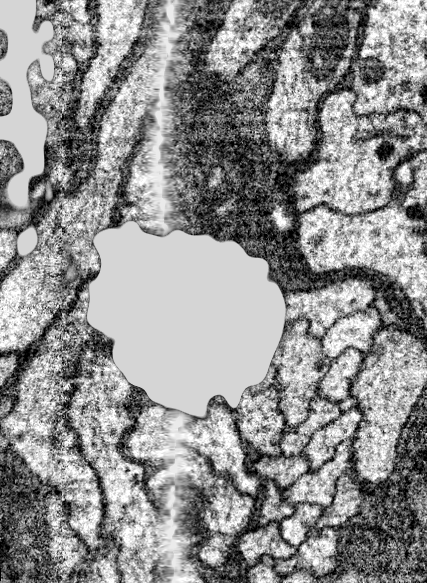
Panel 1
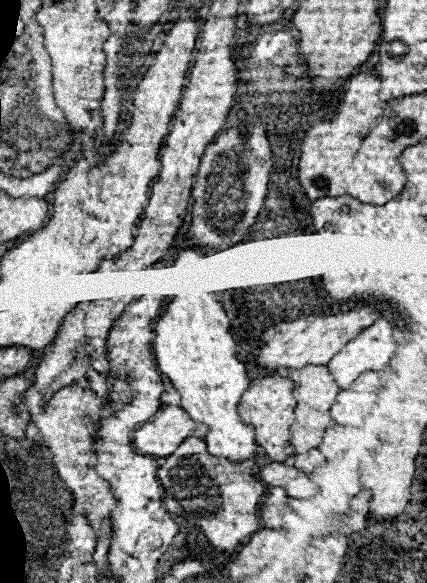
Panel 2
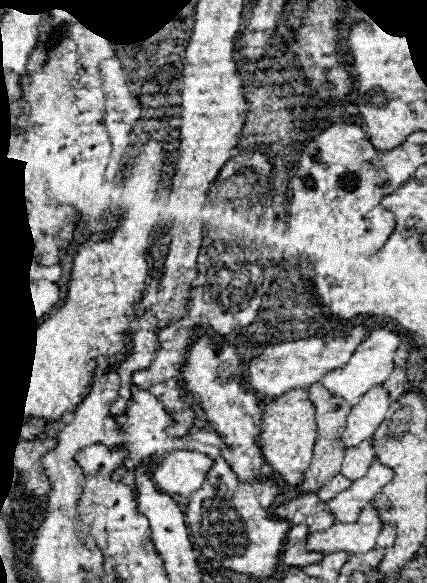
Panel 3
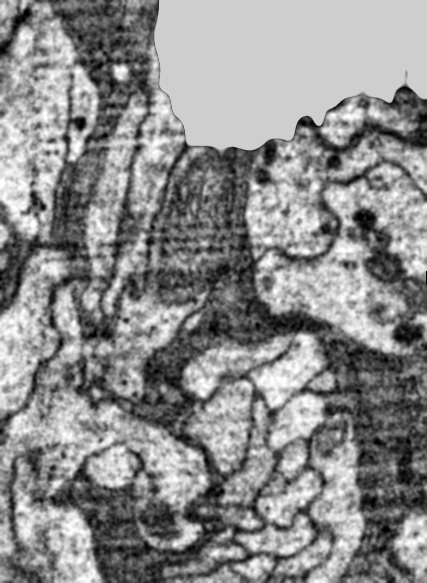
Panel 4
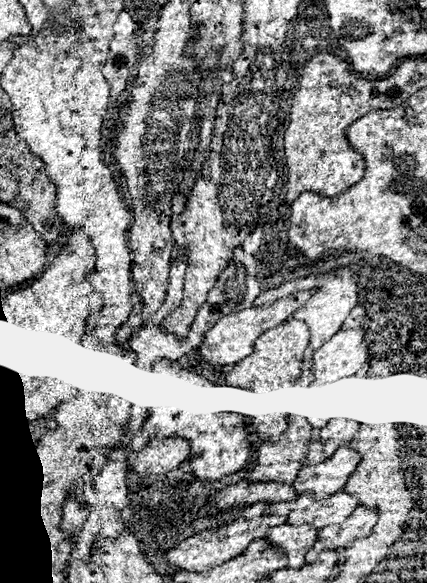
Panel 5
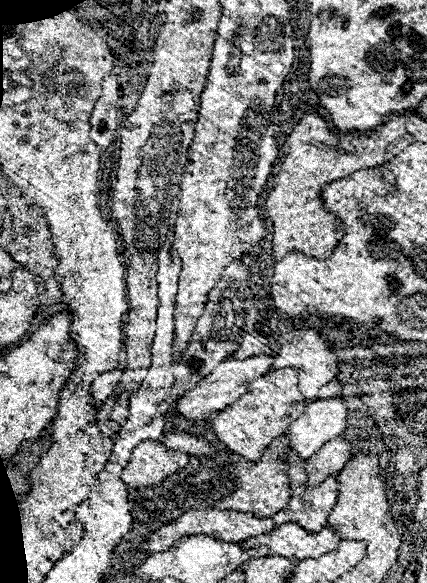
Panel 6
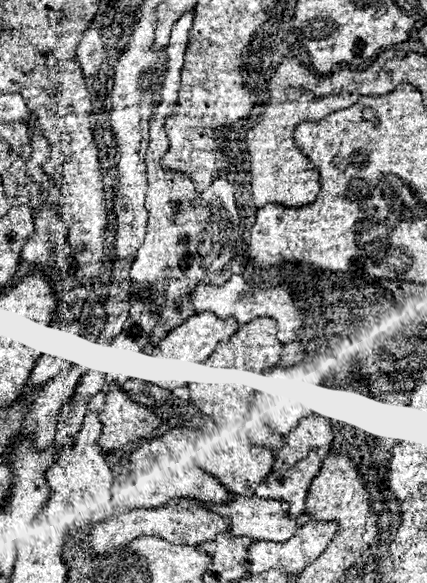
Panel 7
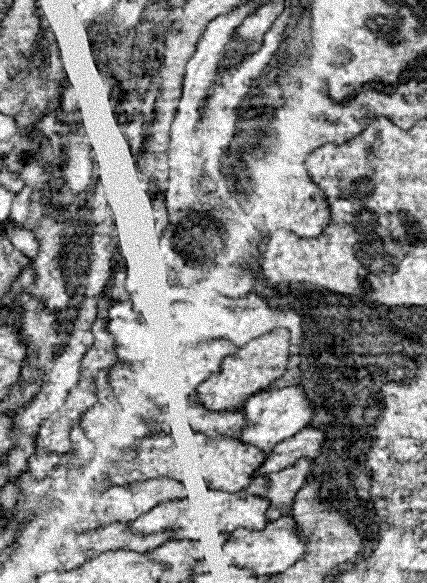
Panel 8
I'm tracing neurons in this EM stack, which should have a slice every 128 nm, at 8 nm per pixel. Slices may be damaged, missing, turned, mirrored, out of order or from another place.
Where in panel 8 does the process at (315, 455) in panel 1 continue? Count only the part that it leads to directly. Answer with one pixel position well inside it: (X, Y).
(281, 488)

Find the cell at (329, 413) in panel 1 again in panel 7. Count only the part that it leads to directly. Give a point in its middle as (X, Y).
(319, 432)

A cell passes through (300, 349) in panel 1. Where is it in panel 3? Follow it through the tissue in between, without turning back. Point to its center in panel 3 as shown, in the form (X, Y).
(331, 412)

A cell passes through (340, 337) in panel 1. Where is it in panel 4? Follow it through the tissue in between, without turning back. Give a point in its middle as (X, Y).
(276, 382)

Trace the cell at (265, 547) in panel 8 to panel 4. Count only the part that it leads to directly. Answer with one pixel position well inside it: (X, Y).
(316, 554)

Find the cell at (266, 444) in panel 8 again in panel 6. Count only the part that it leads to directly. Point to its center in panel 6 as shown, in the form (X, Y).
(324, 420)

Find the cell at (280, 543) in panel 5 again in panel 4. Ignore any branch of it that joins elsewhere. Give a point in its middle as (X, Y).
(257, 569)

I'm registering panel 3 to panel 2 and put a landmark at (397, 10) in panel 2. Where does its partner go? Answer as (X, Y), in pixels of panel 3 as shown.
(381, 61)

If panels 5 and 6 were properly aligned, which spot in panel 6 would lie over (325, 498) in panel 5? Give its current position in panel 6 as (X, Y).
(319, 525)

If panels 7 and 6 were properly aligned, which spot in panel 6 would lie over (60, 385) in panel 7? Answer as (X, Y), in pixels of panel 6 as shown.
(83, 421)

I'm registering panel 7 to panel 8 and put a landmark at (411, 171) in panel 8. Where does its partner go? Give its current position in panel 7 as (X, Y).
(393, 135)

